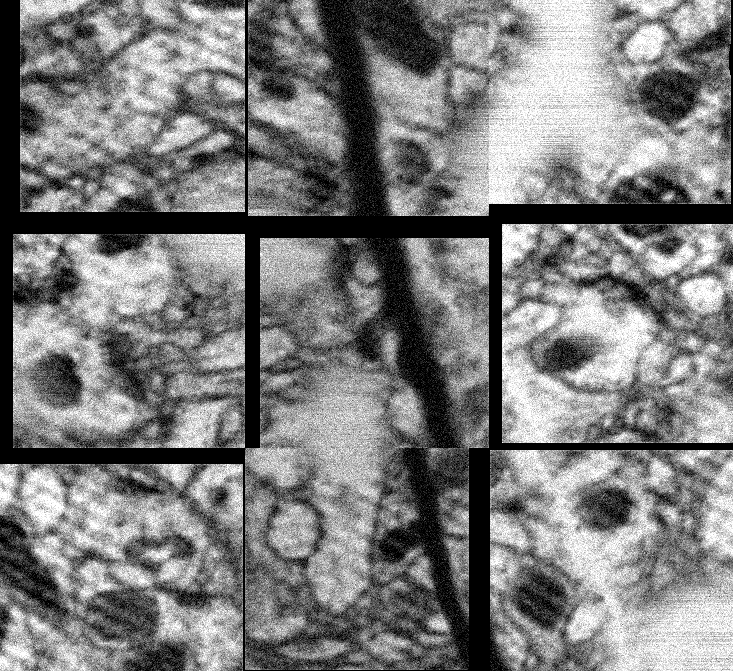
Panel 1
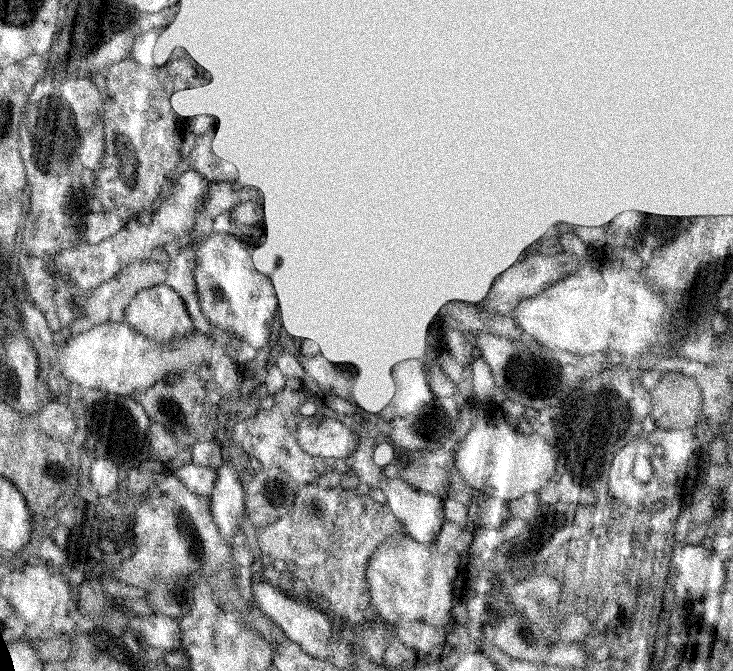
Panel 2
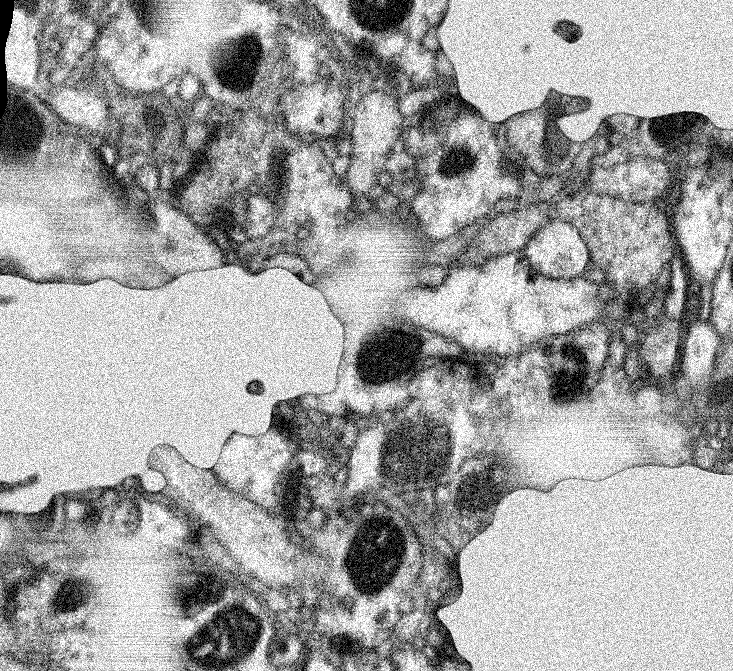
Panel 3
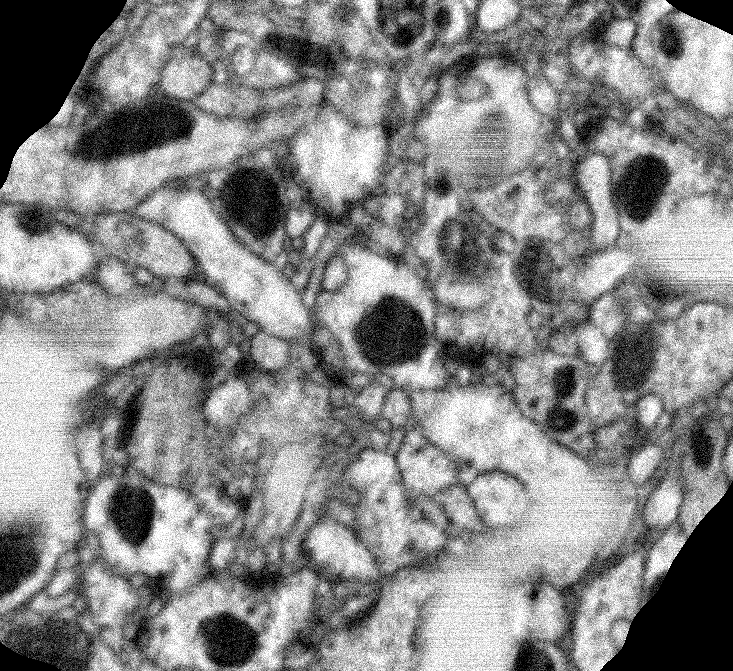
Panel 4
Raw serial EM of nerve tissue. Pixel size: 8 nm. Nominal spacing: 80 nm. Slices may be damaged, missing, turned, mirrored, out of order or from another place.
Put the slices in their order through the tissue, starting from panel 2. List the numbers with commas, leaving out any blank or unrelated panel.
2, 1, 4, 3

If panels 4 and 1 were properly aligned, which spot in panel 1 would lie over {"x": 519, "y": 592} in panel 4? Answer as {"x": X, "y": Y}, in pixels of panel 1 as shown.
{"x": 231, "y": 610}

